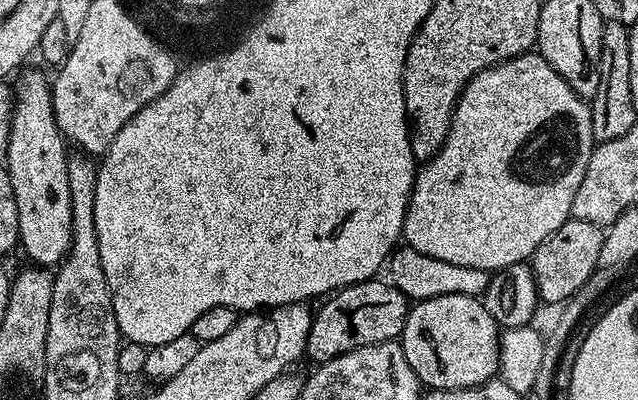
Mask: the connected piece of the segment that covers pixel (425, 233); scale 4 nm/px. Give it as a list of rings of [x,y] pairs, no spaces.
[[[527,52],[481,70],[462,90],[450,121],[450,130],[442,145],[433,151],[434,159],[414,175],[414,190],[410,194],[402,229],[405,245],[416,248],[416,252],[424,256],[432,256],[432,260],[445,260],[447,264],[464,264],[464,268],[491,272],[508,268],[508,264],[533,259],[536,248],[540,248],[540,244],[544,244],[548,236],[560,228],[560,224],[570,221],[572,200],[576,200],[576,188],[580,188],[580,180],[584,180],[584,168],[588,168],[595,145],[589,101],[572,92],[572,88],[568,88],[566,81],[559,76],[556,68],[552,68],[552,64],[548,64],[548,60],[544,60],[542,54]]]

